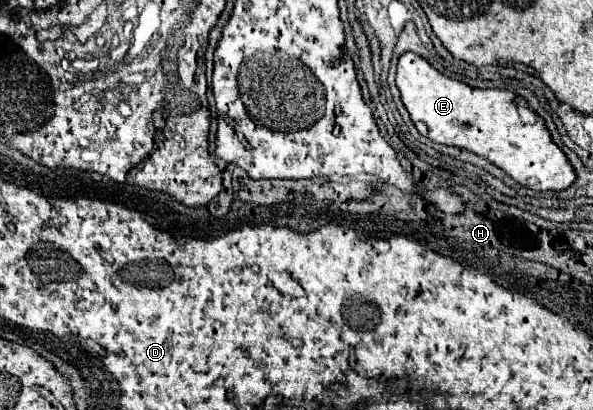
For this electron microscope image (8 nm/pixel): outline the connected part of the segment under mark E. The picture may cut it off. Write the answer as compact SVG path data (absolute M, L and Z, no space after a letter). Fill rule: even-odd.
M403 53L399 57L395 81L417 131L433 143L467 149L485 157L527 189L563 191L575 181L573 167L565 153L551 141L543 121L535 121L533 125L521 123L511 91L471 89L461 81L441 75L417 53Z

